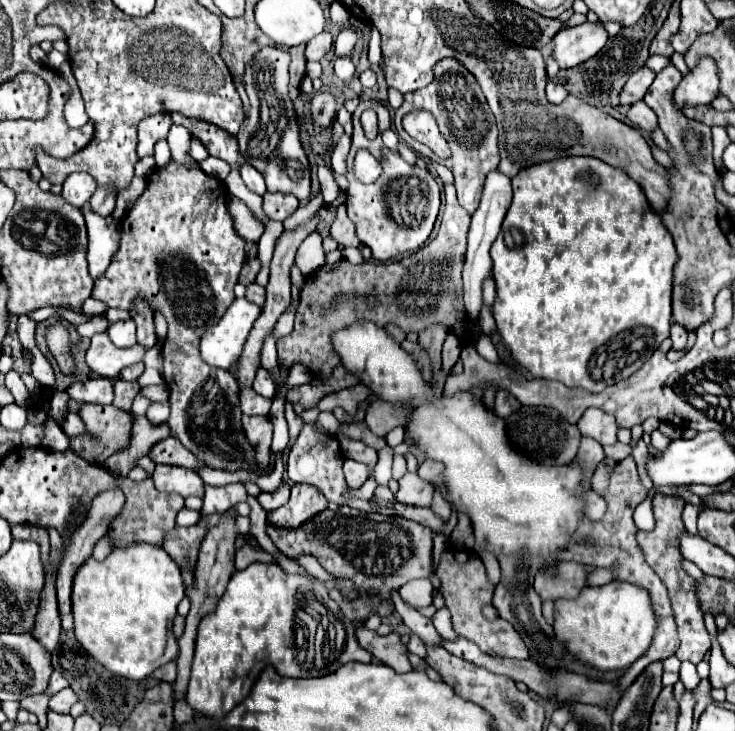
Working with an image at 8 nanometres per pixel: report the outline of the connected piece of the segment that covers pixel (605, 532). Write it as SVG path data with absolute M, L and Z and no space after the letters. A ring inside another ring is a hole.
M632 456L627 457L624 461L616 463L616 467L610 473L608 479L608 489L604 493L604 499L608 503L608 509L604 513L604 517L600 521L590 521L588 517L580 519L578 529L570 535L570 541L566 545L564 551L560 551L558 559L560 561L576 561L588 567L612 567L614 569L614 579L616 581L626 581L632 585L638 585L642 589L646 589L650 593L652 599L652 607L658 615L658 629L652 637L652 643L648 647L648 651L636 659L636 663L630 665L630 669L616 681L620 685L620 691L624 693L634 679L642 673L644 667L648 667L648 663L652 661L662 661L670 655L676 653L680 641L678 641L678 633L676 633L676 623L674 623L674 615L672 615L672 607L670 607L670 599L666 593L664 583L660 583L658 575L648 567L648 563L644 561L644 555L636 543L636 525L634 525L634 509L648 497L646 489L640 484L640 478L637 471L637 466Z

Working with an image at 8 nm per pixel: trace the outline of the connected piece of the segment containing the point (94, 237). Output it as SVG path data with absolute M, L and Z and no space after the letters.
M82 207L86 227L88 227L88 265L92 279L98 279L100 273L108 269L112 255L118 251L120 227L112 217L102 217Z

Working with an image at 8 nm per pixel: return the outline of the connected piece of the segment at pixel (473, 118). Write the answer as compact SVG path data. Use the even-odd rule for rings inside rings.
M440 59L434 65L434 79L428 87L420 89L420 91L412 91L404 95L404 103L396 109L394 113L394 125L396 125L396 133L400 135L400 139L412 147L416 153L420 153L422 157L428 157L436 163L446 165L454 177L456 177L456 191L458 191L458 203L472 215L480 203L480 191L484 187L484 179L488 175L488 171L496 169L500 163L500 153L498 153L498 127L496 127L496 119L486 103L486 97L476 81L476 77L472 77L472 73L456 59ZM414 109L428 109L438 127L442 137L448 141L450 145L450 159L442 161L440 157L436 157L426 145L418 143L416 139L412 139L404 129L402 129L402 117Z

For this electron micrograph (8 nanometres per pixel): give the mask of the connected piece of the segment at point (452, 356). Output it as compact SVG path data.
M448 335L446 343L444 343L444 349L442 349L442 371L446 375L450 375L458 357L460 357L460 341L454 335Z

